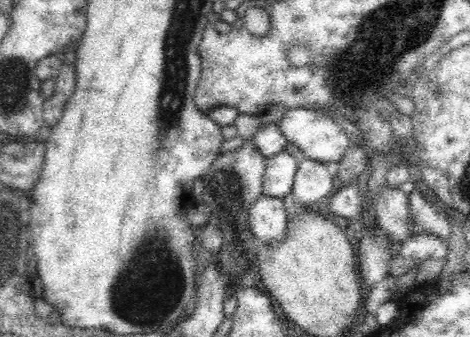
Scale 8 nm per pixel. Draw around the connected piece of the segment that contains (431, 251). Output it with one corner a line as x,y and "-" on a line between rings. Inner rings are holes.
418,231
407,236
396,251
406,258
412,258
418,262
426,259
444,259
447,256
449,241
427,231

